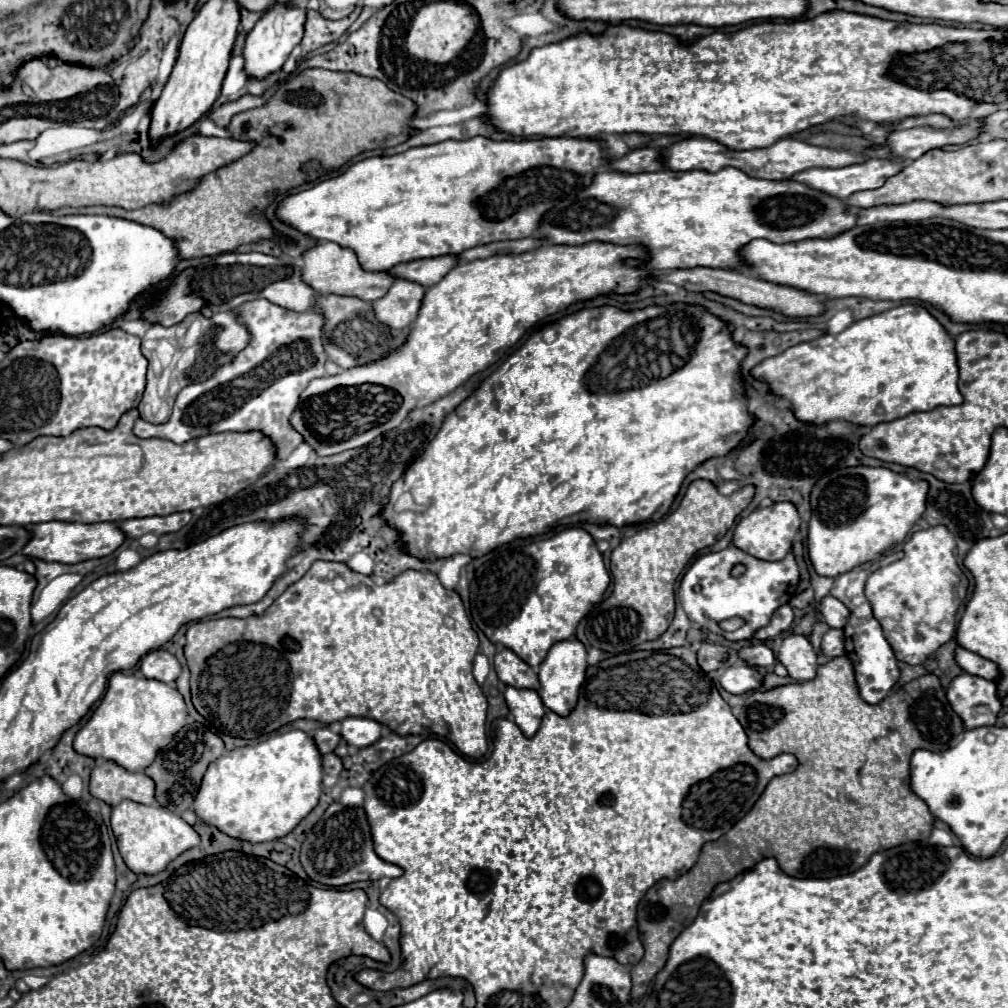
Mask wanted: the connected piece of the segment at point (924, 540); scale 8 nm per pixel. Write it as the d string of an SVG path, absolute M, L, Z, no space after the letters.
M935 526L915 532L903 548L905 556L889 566L875 570L865 584L865 596L871 602L873 614L879 620L887 642L893 646L895 656L905 664L923 664L931 654L935 654L943 644L955 640L957 630L957 610L967 596L967 576L957 564L955 558L955 536L945 526Z

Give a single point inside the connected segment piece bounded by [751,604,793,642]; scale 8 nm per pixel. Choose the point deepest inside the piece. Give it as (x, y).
(781, 620)

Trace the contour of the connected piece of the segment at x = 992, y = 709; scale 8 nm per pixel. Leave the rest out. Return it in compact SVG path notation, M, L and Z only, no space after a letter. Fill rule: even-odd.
M963 672L947 688L947 700L961 716L965 728L971 730L977 726L995 724L1001 710L1001 700L997 700L995 690L995 682ZM979 706L989 706L989 714L977 714Z

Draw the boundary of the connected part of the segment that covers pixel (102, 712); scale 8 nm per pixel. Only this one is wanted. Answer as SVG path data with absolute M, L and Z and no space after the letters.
M115 672L109 678L109 688L93 712L91 720L77 732L73 748L79 754L89 758L105 758L121 764L121 768L129 768L129 772L143 772L149 764L153 764L159 748L165 748L185 726L187 708L183 696L159 682L149 678L135 678L123 672Z

